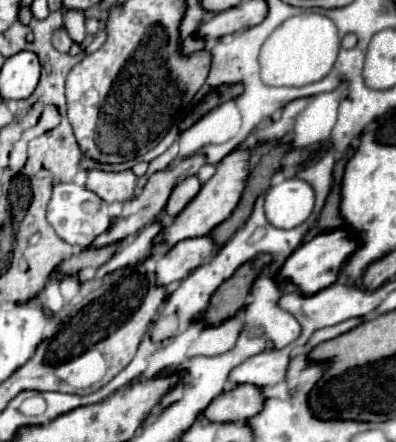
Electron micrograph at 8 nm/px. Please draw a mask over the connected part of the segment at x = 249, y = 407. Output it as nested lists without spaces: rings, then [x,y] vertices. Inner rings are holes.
[[[242,384],[214,398],[202,416],[210,422],[246,422],[262,410],[262,402],[260,388]]]

